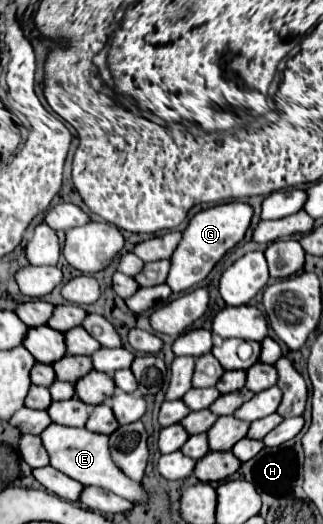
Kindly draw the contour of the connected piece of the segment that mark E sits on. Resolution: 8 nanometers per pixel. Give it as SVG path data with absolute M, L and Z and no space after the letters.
M49 424L41 434L39 434L45 452L49 454L49 464L71 476L73 480L81 482L81 484L91 484L91 486L99 486L103 490L111 490L131 502L143 502L145 500L145 490L141 488L139 482L131 482L127 480L119 468L115 468L115 464L109 458L109 444L107 444L107 436L103 434L95 434L95 432L87 432L87 428L71 428L71 426L61 426L61 424Z

